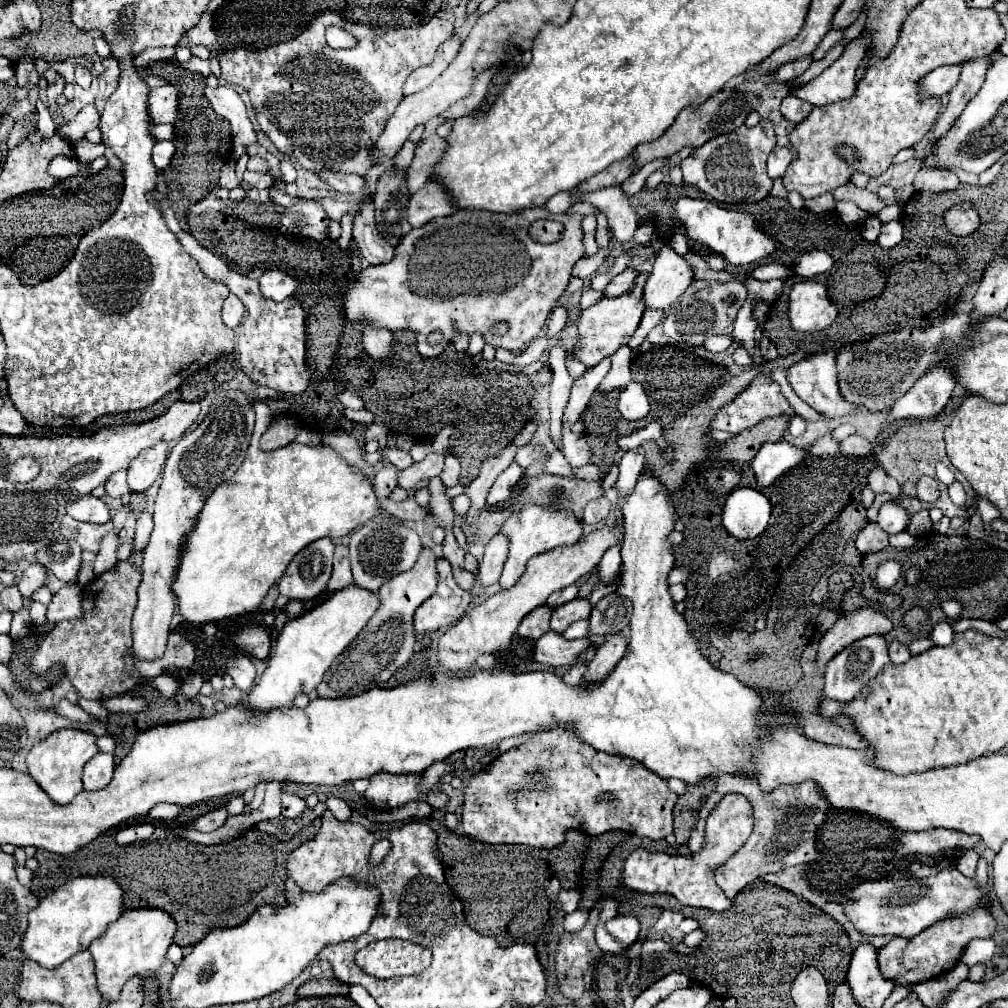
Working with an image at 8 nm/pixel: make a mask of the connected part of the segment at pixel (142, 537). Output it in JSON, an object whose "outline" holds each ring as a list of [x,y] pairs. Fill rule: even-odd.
{"outline":[[[142,510],[138,514],[138,520],[136,520],[136,542],[134,542],[134,552],[136,550],[142,550],[148,540],[150,540],[150,532],[154,528],[154,522],[152,522],[152,514],[148,510]]]}

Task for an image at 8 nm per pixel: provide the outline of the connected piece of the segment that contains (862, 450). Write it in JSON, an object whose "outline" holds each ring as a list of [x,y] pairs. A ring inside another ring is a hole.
{"outline":[[[848,436],[846,440],[840,442],[840,450],[848,456],[856,456],[856,458],[868,458],[872,454],[872,444],[862,438],[862,436]]]}

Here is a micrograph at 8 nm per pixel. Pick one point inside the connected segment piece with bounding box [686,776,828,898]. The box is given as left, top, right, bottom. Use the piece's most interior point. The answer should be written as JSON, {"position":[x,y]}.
{"position":[785,823]}

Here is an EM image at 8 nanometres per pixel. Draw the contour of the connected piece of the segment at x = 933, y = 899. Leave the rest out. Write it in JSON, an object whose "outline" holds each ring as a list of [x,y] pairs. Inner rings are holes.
{"outline":[[[986,860],[978,862],[978,876],[974,880],[960,874],[956,868],[948,868],[944,872],[932,874],[928,878],[882,878],[882,880],[866,880],[844,894],[844,914],[854,924],[854,928],[862,936],[902,936],[912,938],[920,934],[924,928],[932,926],[940,918],[964,914],[968,910],[978,908],[978,900],[982,896],[988,898],[986,884]]]}

